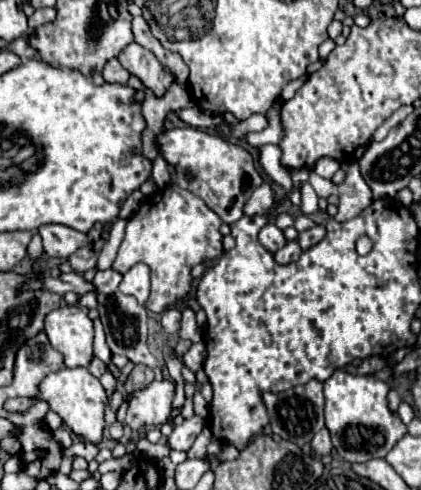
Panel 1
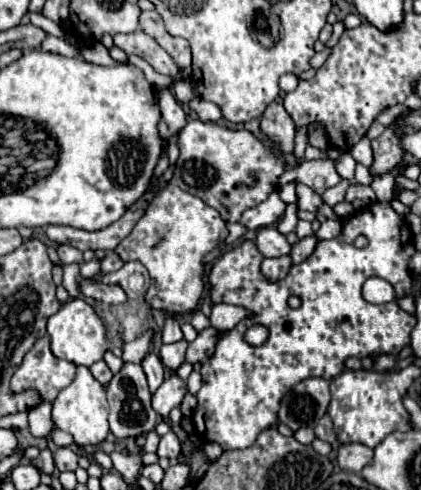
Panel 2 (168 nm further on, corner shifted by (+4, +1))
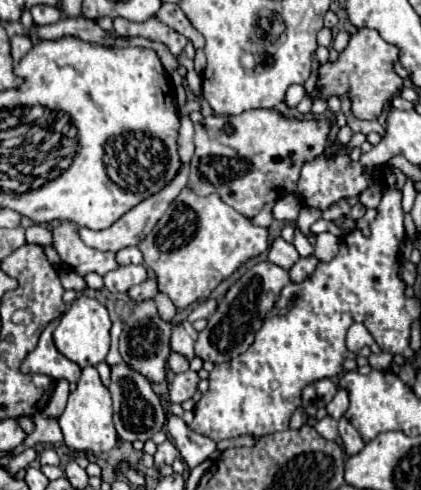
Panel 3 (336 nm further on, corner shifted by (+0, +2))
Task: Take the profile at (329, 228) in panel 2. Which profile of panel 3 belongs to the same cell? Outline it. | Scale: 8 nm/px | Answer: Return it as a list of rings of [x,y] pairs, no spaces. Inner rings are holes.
[[[324,232],[324,234],[318,234],[316,236],[316,244],[314,244],[314,256],[318,260],[332,260],[338,252],[338,244],[340,244],[340,238],[330,234],[330,232]]]

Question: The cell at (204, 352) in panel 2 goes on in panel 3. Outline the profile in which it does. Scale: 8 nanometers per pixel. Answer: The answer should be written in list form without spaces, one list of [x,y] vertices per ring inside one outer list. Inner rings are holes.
[[[258,262],[254,268],[246,270],[240,280],[234,282],[234,286],[226,292],[226,296],[220,300],[218,310],[208,318],[208,326],[198,334],[196,340],[196,356],[204,362],[228,362],[234,356],[240,356],[252,342],[262,326],[262,320],[268,310],[272,310],[272,304],[278,300],[280,290],[290,282],[288,270],[272,264],[272,262]]]

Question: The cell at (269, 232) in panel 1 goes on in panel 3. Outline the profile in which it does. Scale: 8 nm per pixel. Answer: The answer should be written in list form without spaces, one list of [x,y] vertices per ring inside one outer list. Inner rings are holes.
[[[276,238],[276,240],[270,244],[270,248],[268,248],[268,260],[274,262],[274,264],[278,264],[278,266],[282,266],[282,268],[286,268],[286,270],[290,270],[290,266],[292,266],[298,258],[300,258],[300,254],[296,252],[294,244],[286,242],[284,238]]]

